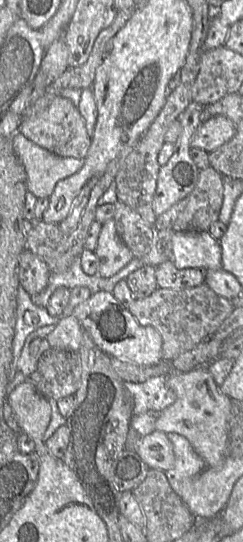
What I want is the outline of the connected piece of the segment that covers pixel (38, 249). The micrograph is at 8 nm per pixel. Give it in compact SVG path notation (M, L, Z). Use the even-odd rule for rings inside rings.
M123 151L118 157L113 159L107 166L104 173L100 176L97 184L91 190L91 194L85 208L85 211L80 219L77 228L70 234L63 233L58 224L49 224L42 220L34 221L32 228L26 237L25 248L31 251L42 259L47 265L51 273L63 273L67 271L76 257L81 256L87 239L90 227L95 221L96 208L98 201L102 195L107 191L113 181L115 181L116 174L131 151Z

